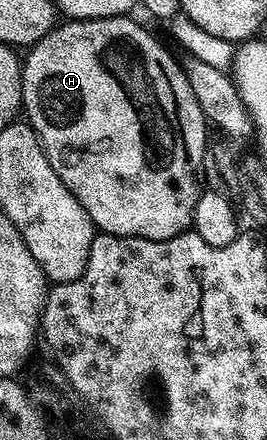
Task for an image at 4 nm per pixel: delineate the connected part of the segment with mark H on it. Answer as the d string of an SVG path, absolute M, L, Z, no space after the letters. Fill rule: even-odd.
M131 17L118 19L77 19L63 21L52 29L41 41L37 41L26 52L23 64L23 105L26 122L39 135L45 157L49 157L49 165L61 177L61 181L77 197L77 201L89 213L96 228L108 235L134 235L137 239L172 239L181 235L191 227L193 209L201 194L201 172L203 159L209 148L207 131L209 124L203 115L201 105L197 105L197 97L193 97L193 89L187 80L187 72L179 63L142 27L134 23Z

